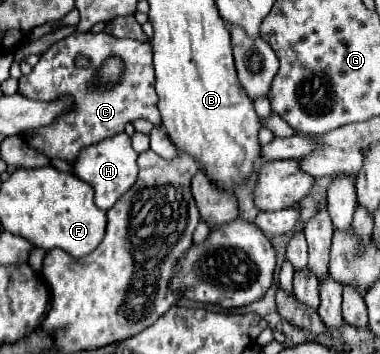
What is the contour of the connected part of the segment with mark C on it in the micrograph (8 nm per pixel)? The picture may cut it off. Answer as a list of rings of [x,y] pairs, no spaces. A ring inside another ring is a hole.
[[[77,32],[71,34],[57,44],[53,44],[45,54],[41,54],[39,62],[33,66],[29,76],[19,78],[19,94],[31,100],[55,100],[63,94],[71,94],[75,100],[75,110],[63,114],[53,126],[33,130],[33,136],[27,138],[27,144],[35,150],[43,152],[49,158],[61,158],[67,162],[75,162],[83,148],[99,144],[105,138],[117,136],[123,132],[127,122],[137,118],[145,118],[155,126],[161,124],[161,116],[157,110],[157,94],[153,88],[153,62],[151,62],[151,44],[115,38],[107,32]],[[83,54],[91,60],[89,68],[77,68],[75,58]],[[107,58],[121,58],[123,74],[119,82],[113,86],[99,86],[97,72],[105,64]]]

